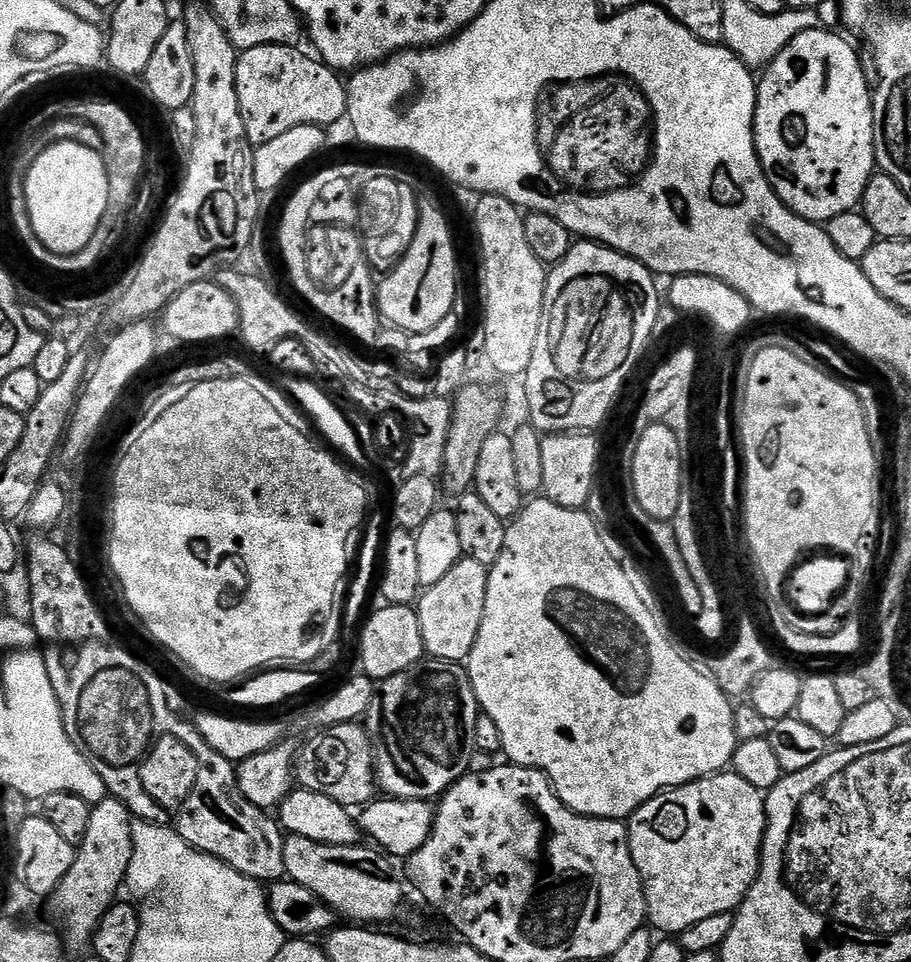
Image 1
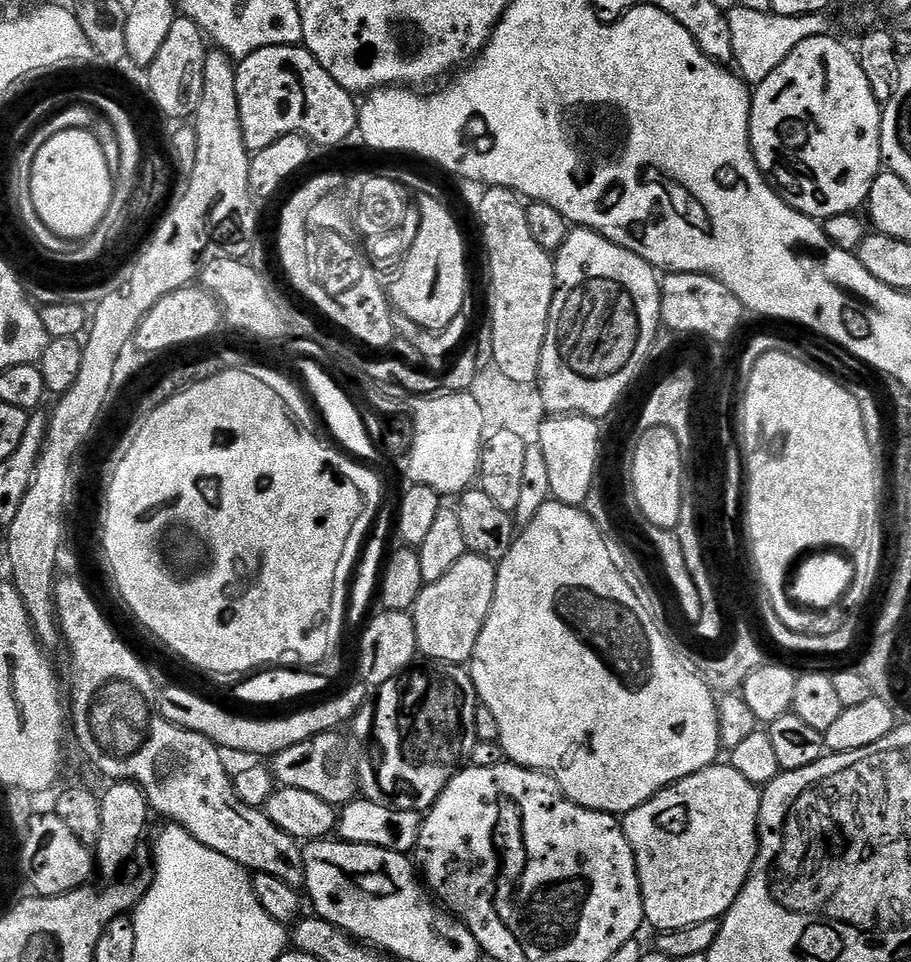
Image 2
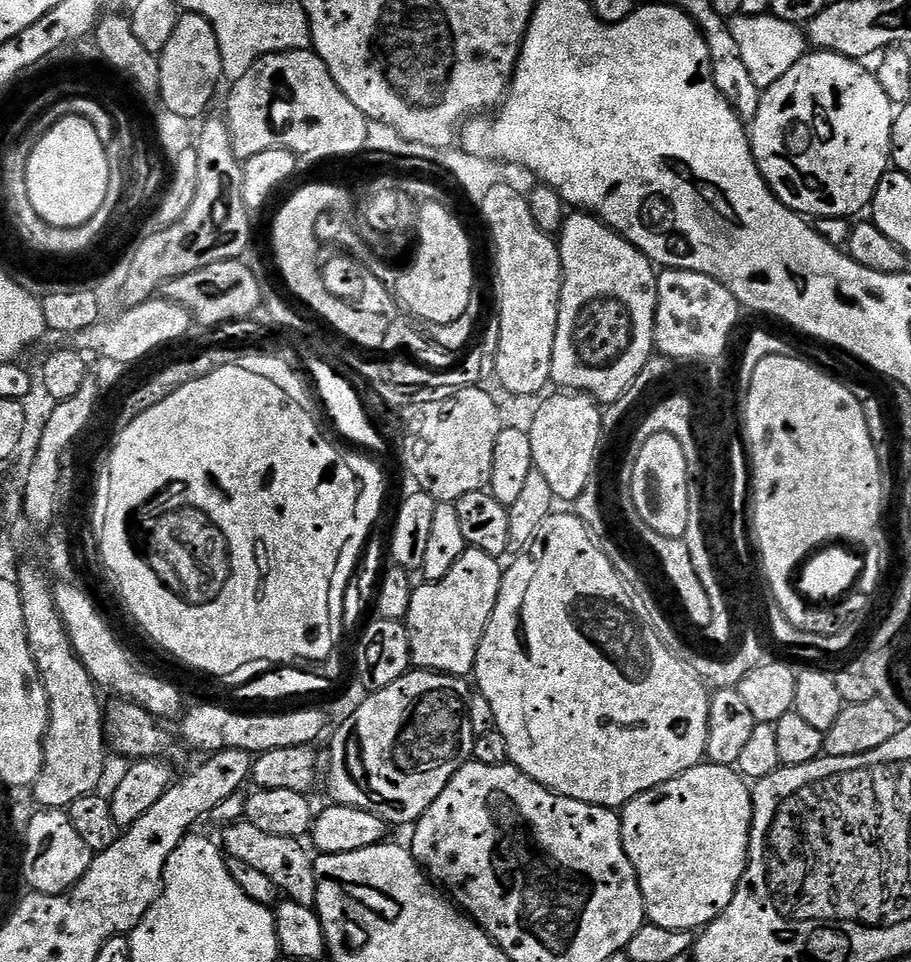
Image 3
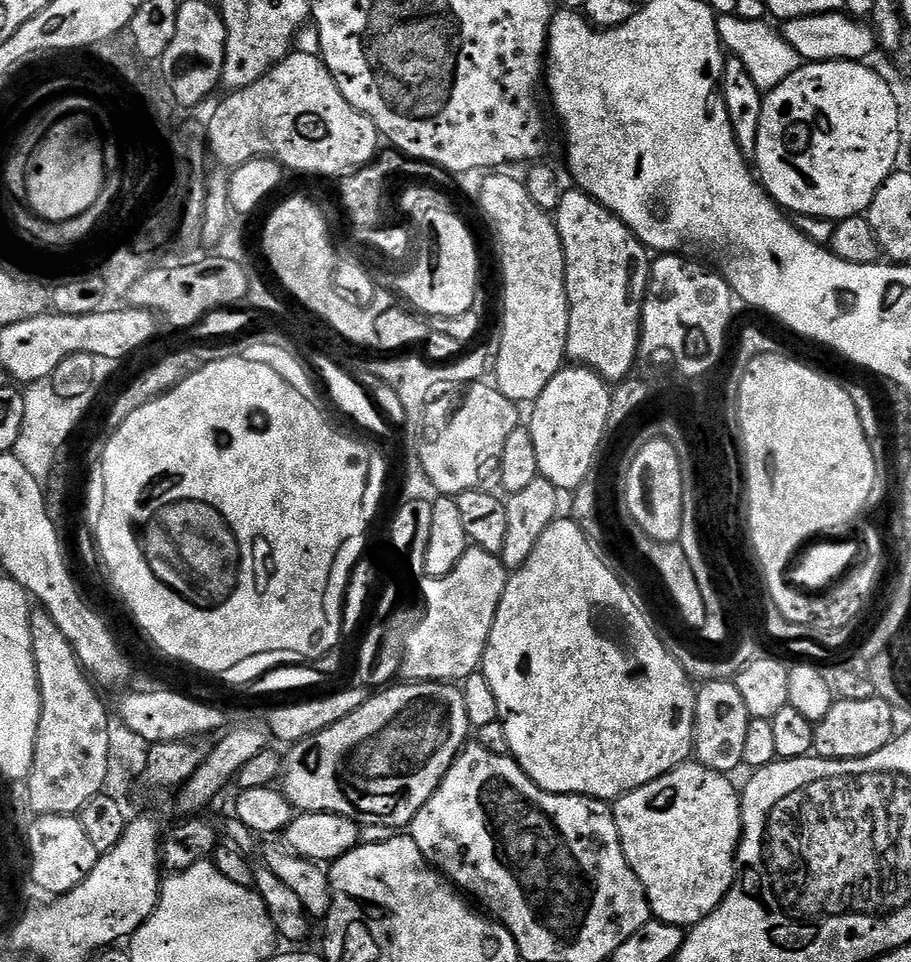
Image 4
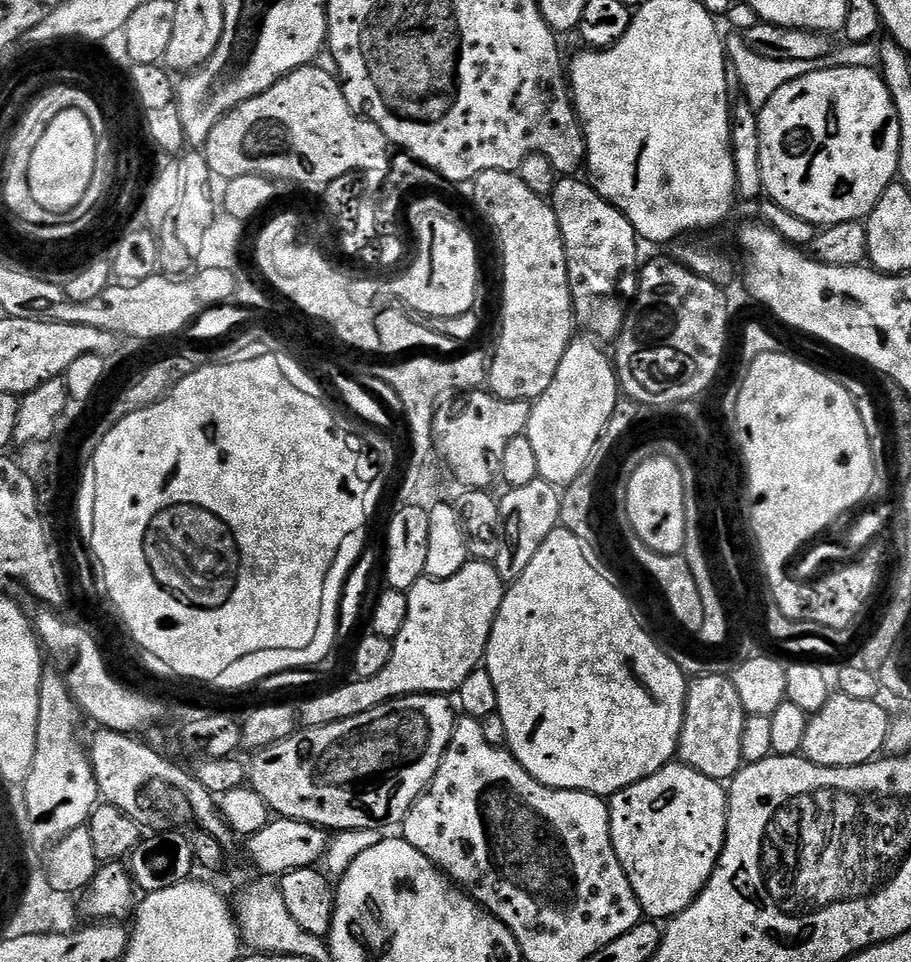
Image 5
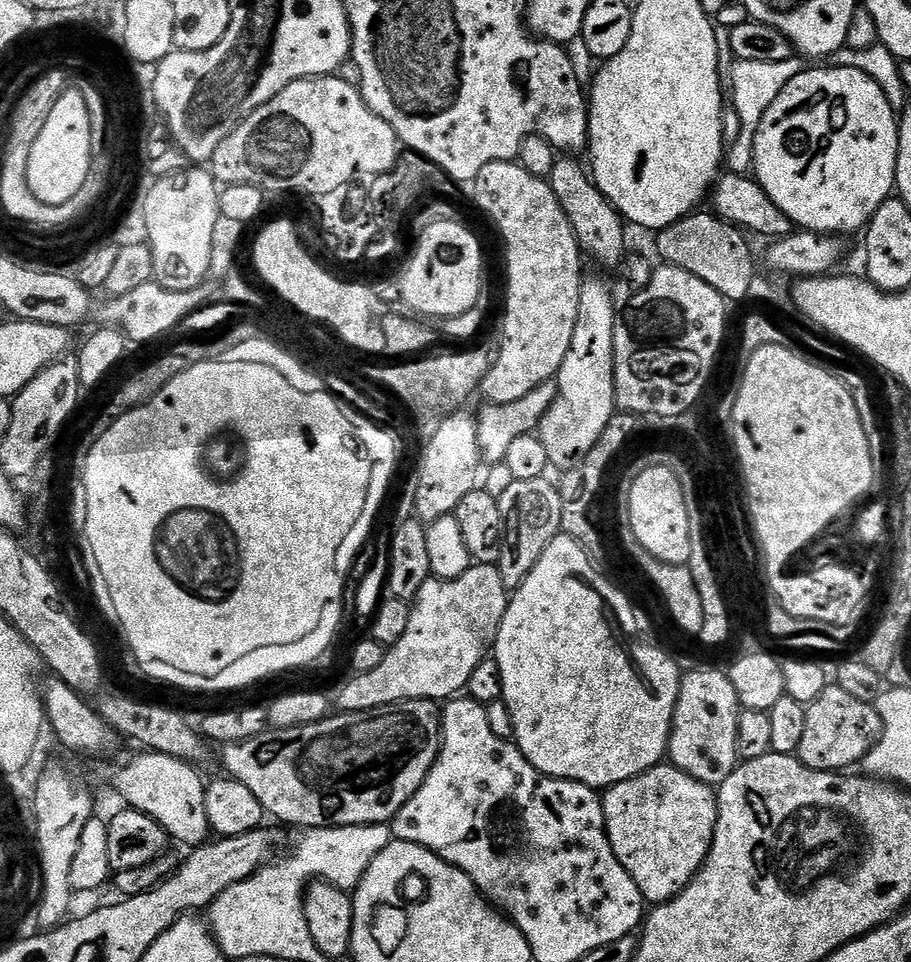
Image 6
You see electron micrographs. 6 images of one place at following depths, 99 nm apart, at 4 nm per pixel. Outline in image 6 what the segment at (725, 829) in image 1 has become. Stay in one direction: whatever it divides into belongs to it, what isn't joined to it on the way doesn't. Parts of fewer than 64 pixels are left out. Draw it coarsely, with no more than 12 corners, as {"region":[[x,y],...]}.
{"region":[[668,762],[603,793],[649,905],[703,866],[717,793]]}

